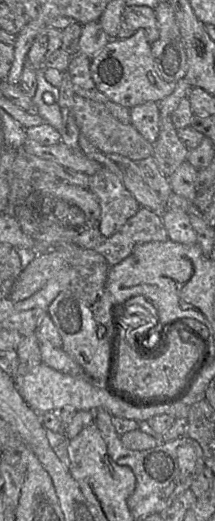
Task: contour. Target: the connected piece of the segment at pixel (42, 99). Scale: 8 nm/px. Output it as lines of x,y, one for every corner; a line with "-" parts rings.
44,68
36,71
36,90
31,99
37,114
61,134
62,113
58,105
59,89
45,80
43,71

